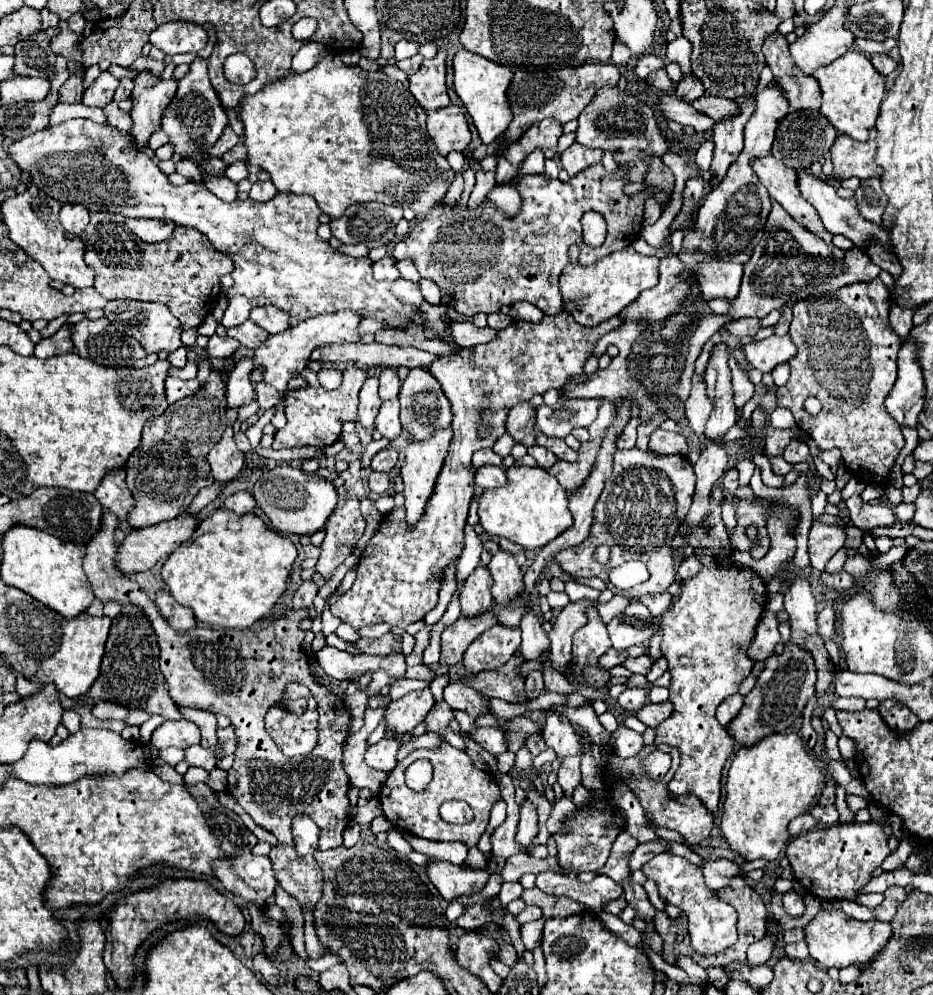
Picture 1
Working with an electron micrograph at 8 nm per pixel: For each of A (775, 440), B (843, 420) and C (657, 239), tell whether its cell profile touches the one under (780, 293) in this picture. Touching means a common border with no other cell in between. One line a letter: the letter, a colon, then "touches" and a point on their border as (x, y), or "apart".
A: apart
B: touches (833, 290)
C: apart

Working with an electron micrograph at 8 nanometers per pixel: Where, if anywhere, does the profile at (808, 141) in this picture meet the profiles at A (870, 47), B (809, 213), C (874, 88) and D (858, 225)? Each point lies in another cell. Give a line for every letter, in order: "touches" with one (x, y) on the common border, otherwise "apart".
A: apart
B: touches (782, 161)
C: touches (829, 121)
D: touches (802, 167)

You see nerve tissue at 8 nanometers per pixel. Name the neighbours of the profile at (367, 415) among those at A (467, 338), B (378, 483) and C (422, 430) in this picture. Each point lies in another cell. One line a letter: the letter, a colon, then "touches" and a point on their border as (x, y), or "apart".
A: apart
B: apart
C: apart

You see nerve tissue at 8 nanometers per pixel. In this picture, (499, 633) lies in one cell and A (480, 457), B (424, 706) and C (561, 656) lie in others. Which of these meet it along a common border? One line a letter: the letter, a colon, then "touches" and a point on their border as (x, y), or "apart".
A: apart
B: apart
C: apart

